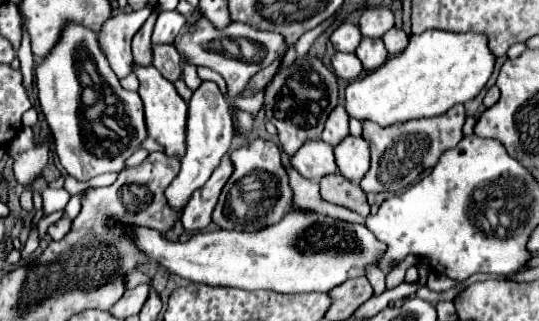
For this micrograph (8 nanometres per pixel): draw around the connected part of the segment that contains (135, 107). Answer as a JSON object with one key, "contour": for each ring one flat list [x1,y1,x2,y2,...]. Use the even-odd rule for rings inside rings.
{"contour":[[67,23,55,49,51,49,51,53,47,53,47,57,37,65,35,77,41,109,51,125,63,169,77,181,89,181,103,173,121,173,125,169,125,159,129,159,145,141,147,125,143,121,141,97,122,88,99,47,97,33,83,25],[99,74,110,86,105,103,109,123,103,123,103,87,101,97,99,91,97,97,93,91,93,97,87,99,87,77,95,83],[125,117,129,119,125,121]]}

